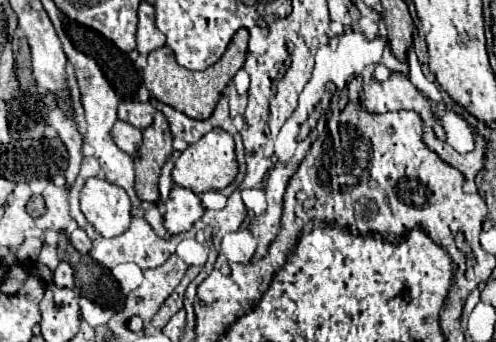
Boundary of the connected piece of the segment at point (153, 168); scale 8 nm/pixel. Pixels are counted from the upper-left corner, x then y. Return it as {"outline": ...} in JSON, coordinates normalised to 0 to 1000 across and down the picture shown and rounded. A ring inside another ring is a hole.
{"outline":[[[319,325],[310,342],[310,360],[286,383],[290,418],[270,459],[270,494],[274,494],[274,564],[282,588],[315,594],[323,582],[319,564],[319,518],[323,494],[331,488],[335,465],[347,453],[347,389],[339,371],[339,354]]]}

